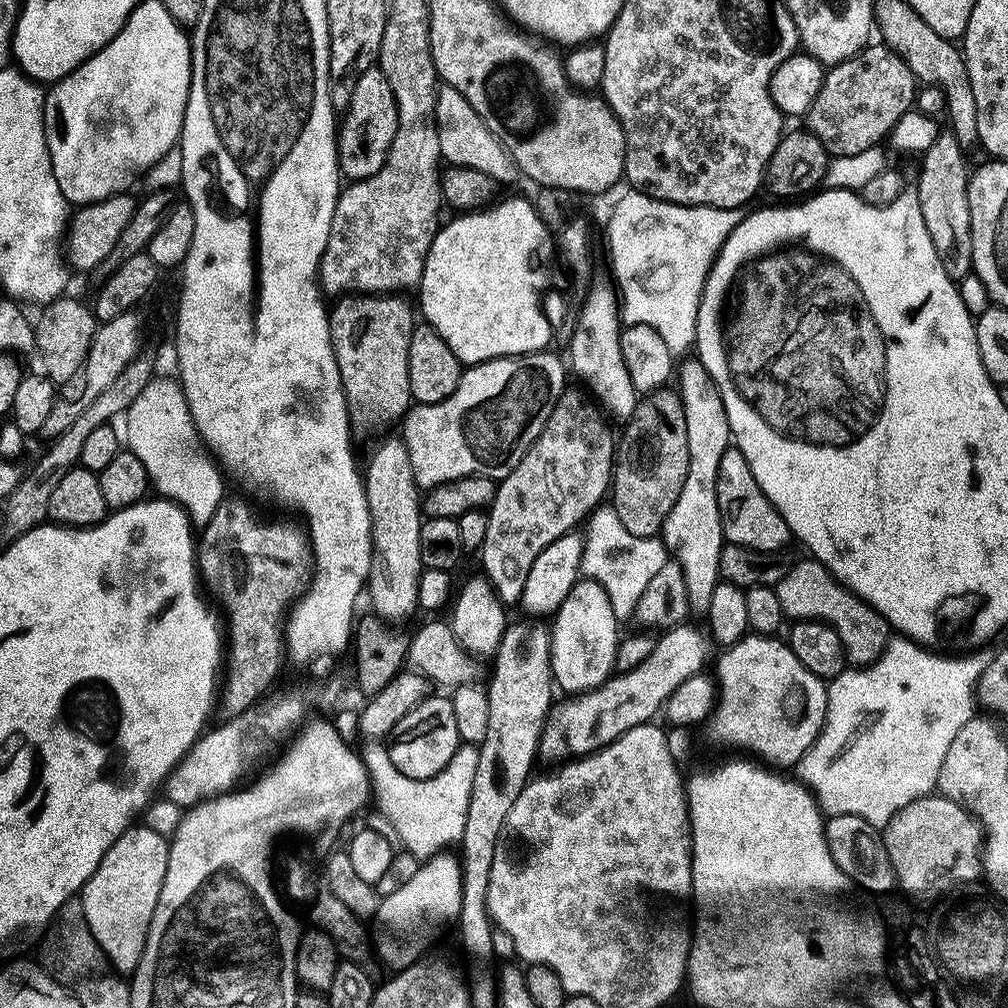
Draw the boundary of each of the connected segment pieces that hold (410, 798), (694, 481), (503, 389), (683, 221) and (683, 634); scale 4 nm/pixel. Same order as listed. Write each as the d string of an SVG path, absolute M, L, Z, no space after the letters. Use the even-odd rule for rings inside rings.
M373 743L363 752L362 759L372 780L374 804L385 820L393 826L403 846L419 861L427 862L441 855L446 846L461 843L469 821L470 796L478 772L479 749L461 747L449 766L432 779L412 779L402 774L392 760L385 745Z
M692 358L689 364L681 368L679 365L678 384L679 380L678 400L684 405L686 434L690 434L690 474L686 478L686 486L682 486L678 506L674 506L670 518L666 518L662 539L665 548L685 572L691 615L704 618L710 610L715 588L722 583L720 563L726 541L722 530L722 510L718 506L718 470L722 467L722 457L733 447L734 437L722 394L699 359Z
M552 350L534 352L530 356L514 356L503 360L490 360L486 364L469 367L460 380L458 390L450 398L437 404L413 407L403 417L403 439L408 446L416 483L421 489L441 488L468 476L486 476L502 481L518 466L546 430L554 410L569 391L570 368L552 353Z
M641 192L633 193L615 206L608 222L610 258L622 297L621 319L627 327L642 325L657 330L672 354L680 356L695 347L698 314L708 276L730 234L746 216L741 209L724 211L714 207L682 207L650 199Z
M685 622L676 628L669 628L663 635L657 639L654 654L650 654L650 658L646 658L646 662L642 662L642 666L638 666L638 670L630 670L629 672L621 672L613 675L608 683L601 688L596 688L593 692L573 695L571 698L564 698L564 701L553 703L552 713L548 715L548 721L544 727L544 733L540 739L539 759L544 760L551 766L560 766L565 762L571 761L573 758L583 758L592 756L595 752L600 752L604 748L608 748L614 742L618 742L618 738L622 738L630 730L634 730L643 724L651 724L657 718L656 715L663 713L668 707L669 698L676 693L686 682L690 682L695 676L701 675L705 671L704 668L713 659L712 648L713 641L710 639L709 633L703 628L691 628L691 623Z

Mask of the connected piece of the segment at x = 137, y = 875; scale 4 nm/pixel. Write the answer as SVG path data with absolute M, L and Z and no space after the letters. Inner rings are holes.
M133 826L102 858L102 866L84 887L82 899L86 922L102 946L109 965L117 973L134 974L144 957L154 910L162 898L166 870L170 866L170 840L145 826Z

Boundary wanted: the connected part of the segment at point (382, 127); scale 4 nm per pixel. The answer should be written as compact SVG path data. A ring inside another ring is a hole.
M378 66L369 67L357 80L359 82L352 94L348 120L351 128L360 130L360 134L343 133L338 144L341 173L350 182L369 180L387 167L393 143L400 132L400 109L383 69Z

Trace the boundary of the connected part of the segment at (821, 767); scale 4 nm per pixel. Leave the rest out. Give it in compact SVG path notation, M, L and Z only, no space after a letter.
M892 638L875 664L846 671L828 684L828 720L824 733L798 765L799 779L820 801L825 817L857 816L866 818L870 826L884 830L906 806L937 791L942 762L950 754L950 745L958 738L962 726L977 715L978 685L986 660L980 654L939 656L936 652L939 651L929 650L914 640Z

